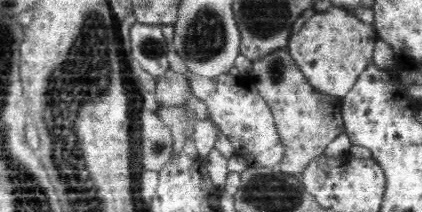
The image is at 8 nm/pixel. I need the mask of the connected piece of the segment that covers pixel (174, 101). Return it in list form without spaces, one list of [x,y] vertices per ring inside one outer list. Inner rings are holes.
[[[168,68],[163,77],[156,80],[155,97],[162,107],[182,107],[193,97],[188,74],[180,75]]]

